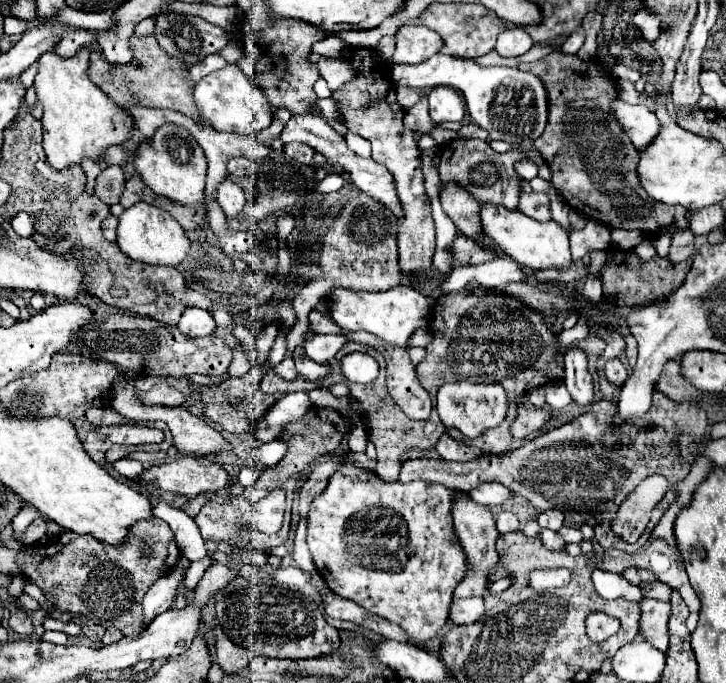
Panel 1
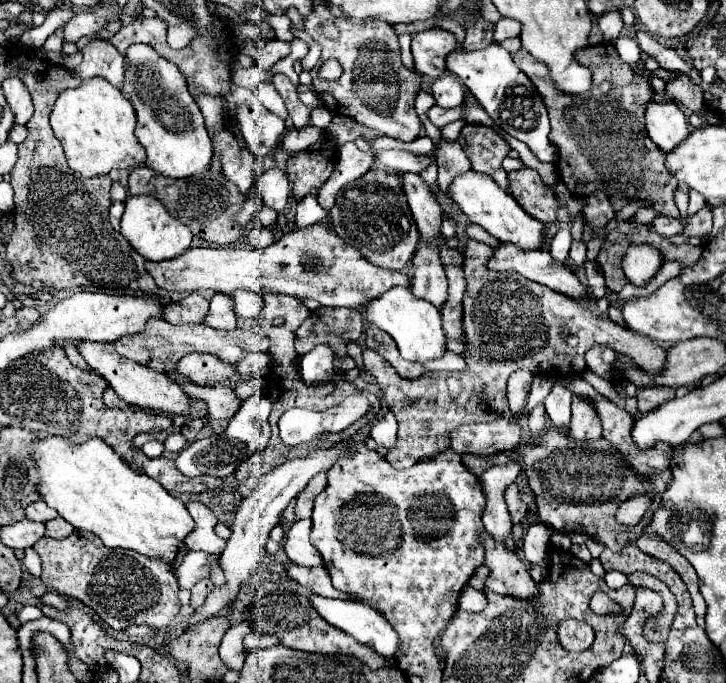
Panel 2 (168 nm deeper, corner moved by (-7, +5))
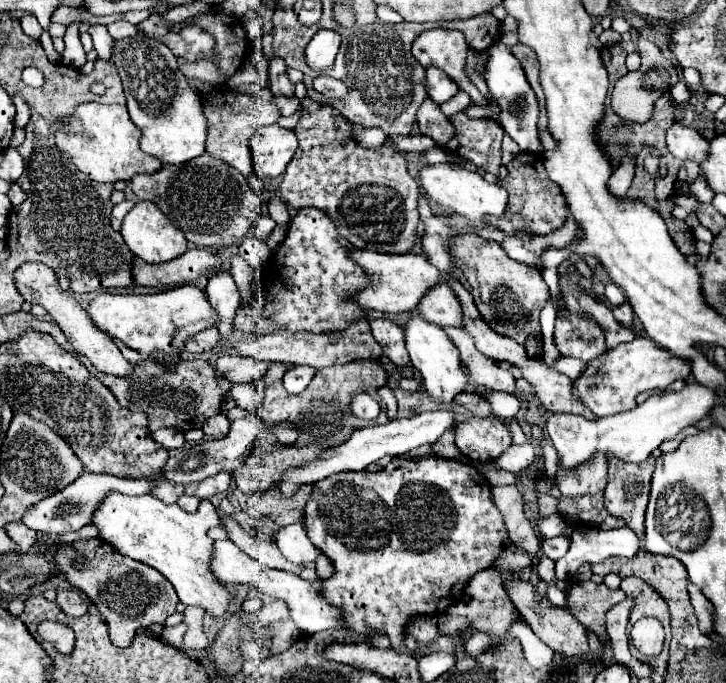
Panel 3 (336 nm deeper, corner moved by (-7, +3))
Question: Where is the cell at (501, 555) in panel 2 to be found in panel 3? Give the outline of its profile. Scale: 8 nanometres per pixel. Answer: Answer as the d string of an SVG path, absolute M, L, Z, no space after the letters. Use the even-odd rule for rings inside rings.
M510 578L508 580L508 594L510 594L510 600L516 606L516 610L528 620L530 628L534 630L534 634L546 646L550 646L554 652L562 654L564 658L580 658L580 656L588 654L586 628L572 614L568 614L568 610L556 608L548 600L542 600L540 604L536 604L534 602L534 586L528 584L528 582L524 582L524 580L518 580L518 578Z

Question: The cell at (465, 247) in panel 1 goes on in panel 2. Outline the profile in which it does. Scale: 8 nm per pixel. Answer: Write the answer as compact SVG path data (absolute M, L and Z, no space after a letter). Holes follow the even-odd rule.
M500 242L492 250L492 258L488 262L492 270L516 270L528 280L544 284L556 292L562 292L572 298L588 298L586 288L578 282L578 278L560 264L554 264L546 250L540 252L524 252L514 244Z

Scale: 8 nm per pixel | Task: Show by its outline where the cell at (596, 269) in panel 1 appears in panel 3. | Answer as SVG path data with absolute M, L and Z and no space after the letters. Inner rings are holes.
M624 154L620 158L620 166L610 178L610 190L616 192L616 196L624 196L632 184L634 172L636 172L636 158L630 154Z

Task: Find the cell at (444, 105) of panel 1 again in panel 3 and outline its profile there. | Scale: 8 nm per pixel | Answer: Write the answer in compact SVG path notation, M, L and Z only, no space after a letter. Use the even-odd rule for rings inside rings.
M432 66L426 70L426 92L434 102L442 104L458 92L458 86L448 78L448 74L444 74L444 70L436 70L436 66Z

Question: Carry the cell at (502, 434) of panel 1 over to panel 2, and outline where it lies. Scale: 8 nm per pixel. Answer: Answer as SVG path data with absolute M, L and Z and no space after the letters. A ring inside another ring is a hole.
M470 240L466 244L466 252L464 252L464 262L462 262L462 270L466 276L466 294L464 294L464 318L462 318L462 330L464 330L464 338L462 344L466 346L464 350L464 362L466 362L466 370L462 372L426 372L422 376L422 380L418 382L409 382L396 374L396 371L388 360L384 360L380 354L372 352L372 350L364 350L364 366L368 368L370 374L374 374L378 378L378 384L383 392L384 403L390 407L398 422L398 442L396 446L386 454L386 460L390 466L404 470L410 468L412 464L430 458L432 454L438 454L442 450L448 448L448 440L450 440L450 432L454 428L458 428L460 424L470 424L470 422L488 422L488 420L514 420L512 412L508 410L508 400L506 400L506 382L508 376L518 370L530 370L532 374L546 374L554 376L554 378L566 378L578 372L578 376L586 370L586 362L584 362L584 354L592 348L592 346L608 346L612 348L616 354L624 356L626 360L634 362L636 366L640 364L640 368L644 368L644 372L662 372L664 364L666 364L666 350L662 344L650 340L644 334L626 330L618 324L614 324L608 318L602 318L598 314L592 314L590 310L586 310L584 304L550 290L548 286L536 284L524 276L520 276L518 272L496 272L490 270L486 266L488 262L488 252L492 252L490 246ZM576 362L578 362L578 370L576 370ZM424 422L430 424L430 428L424 428Z

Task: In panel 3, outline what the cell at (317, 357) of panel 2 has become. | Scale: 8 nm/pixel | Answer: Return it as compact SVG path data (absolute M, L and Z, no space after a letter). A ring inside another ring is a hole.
M294 366L294 368L286 370L286 374L284 374L284 388L290 394L298 394L310 384L314 374L316 374L316 370L312 370L310 366Z

